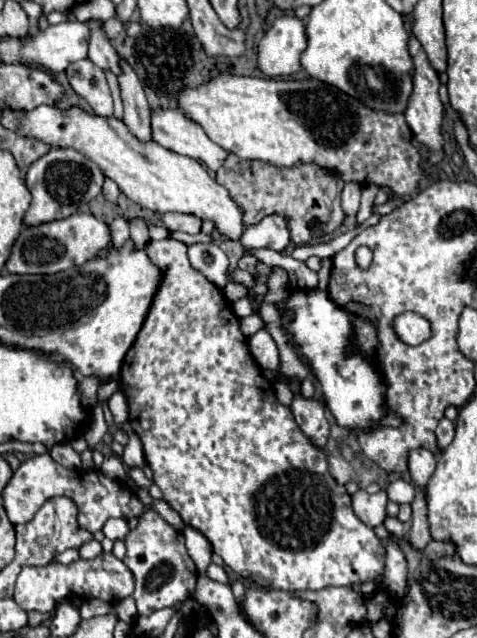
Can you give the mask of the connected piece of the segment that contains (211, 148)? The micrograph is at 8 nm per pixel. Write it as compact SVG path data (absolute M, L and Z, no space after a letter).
M153 110L151 128L157 144L181 156L195 158L213 172L217 172L227 158L227 152L181 110Z

